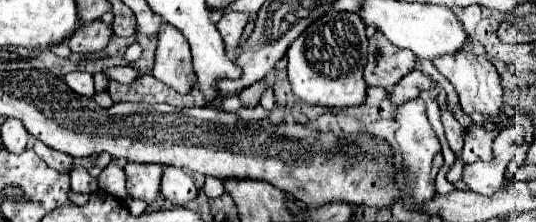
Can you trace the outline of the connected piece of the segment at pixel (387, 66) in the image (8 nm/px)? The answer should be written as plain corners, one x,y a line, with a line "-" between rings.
381,31
369,39
369,61
365,65
365,81
369,87
383,87
391,91
409,71
415,69
415,53
397,49

